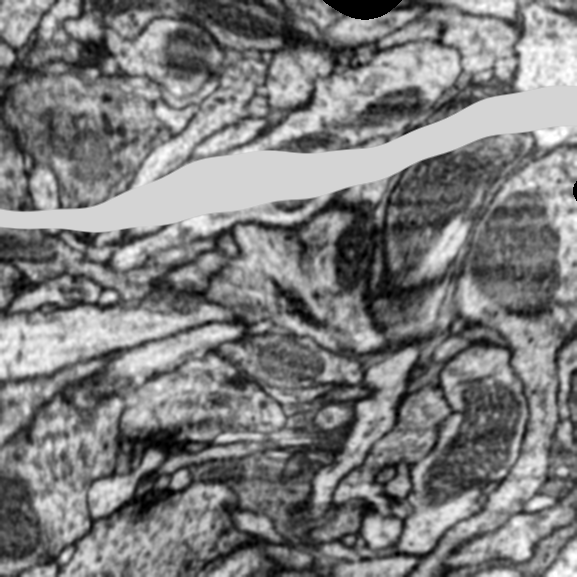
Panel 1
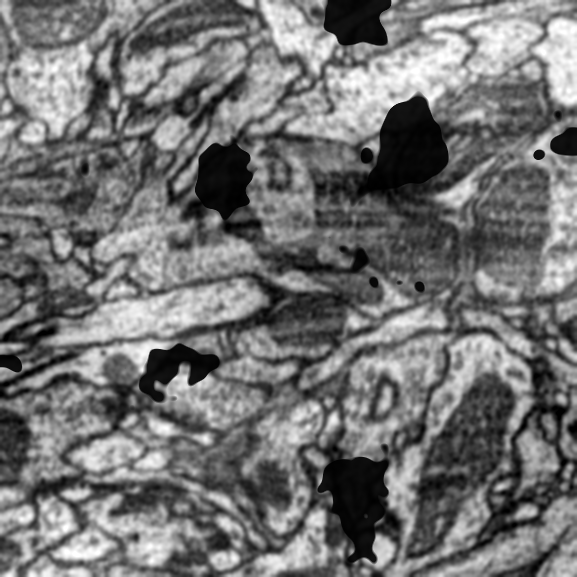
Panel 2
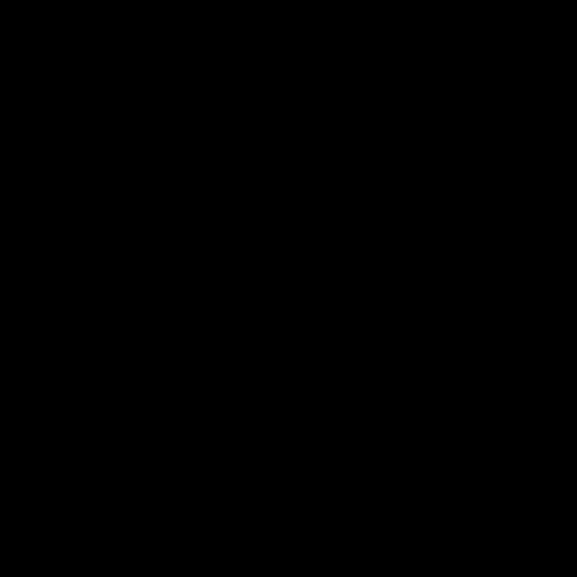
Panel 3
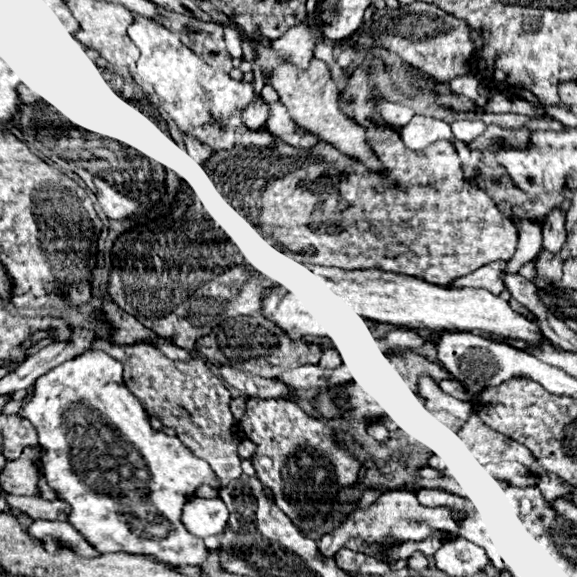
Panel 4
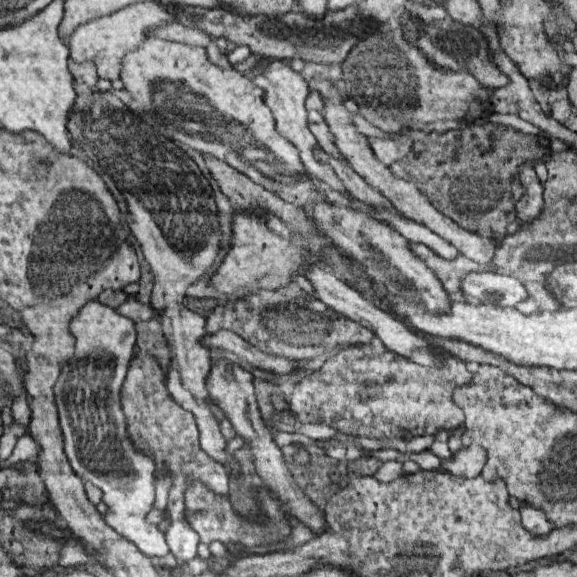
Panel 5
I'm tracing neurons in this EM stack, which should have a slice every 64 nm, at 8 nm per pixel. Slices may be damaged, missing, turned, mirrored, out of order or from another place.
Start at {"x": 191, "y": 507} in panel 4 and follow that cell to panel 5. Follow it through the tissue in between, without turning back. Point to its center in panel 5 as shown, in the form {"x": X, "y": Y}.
{"x": 182, "y": 541}

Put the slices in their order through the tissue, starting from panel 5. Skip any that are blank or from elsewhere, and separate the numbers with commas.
5, 1, 2, 4

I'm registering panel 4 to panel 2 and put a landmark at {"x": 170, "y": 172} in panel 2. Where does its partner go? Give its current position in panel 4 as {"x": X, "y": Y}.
{"x": 412, "y": 171}

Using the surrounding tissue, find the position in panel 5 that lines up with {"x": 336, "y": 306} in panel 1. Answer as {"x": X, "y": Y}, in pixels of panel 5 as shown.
{"x": 244, "y": 261}

